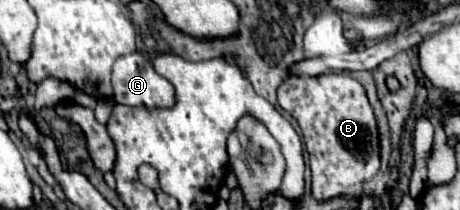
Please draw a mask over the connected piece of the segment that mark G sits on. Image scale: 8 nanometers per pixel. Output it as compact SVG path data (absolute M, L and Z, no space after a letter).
M132 52L132 54L126 54L122 58L118 58L114 62L114 68L112 68L112 97L109 101L98 100L98 106L96 106L96 118L98 122L106 124L110 118L113 107L116 104L123 104L126 106L146 106L146 108L172 108L176 104L176 92L174 92L174 86L164 78L160 76L152 62L146 60L140 52Z

